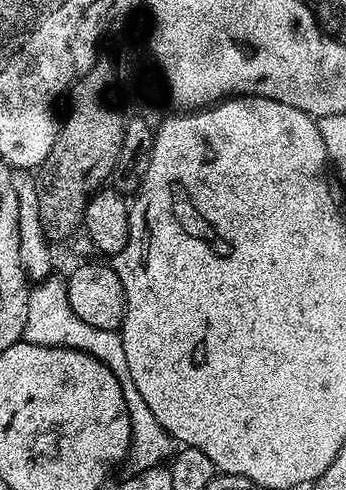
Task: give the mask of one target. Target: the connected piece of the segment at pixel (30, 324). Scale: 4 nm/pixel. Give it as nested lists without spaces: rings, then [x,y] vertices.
[[[50,275],[44,281],[38,281],[30,288],[27,303],[27,323],[23,327],[23,340],[32,345],[50,345],[51,347],[67,347],[89,353],[109,368],[111,375],[119,379],[119,387],[123,391],[125,406],[129,412],[129,422],[133,432],[132,444],[127,454],[127,466],[130,474],[147,471],[149,468],[164,466],[175,452],[175,442],[168,431],[151,415],[151,407],[139,395],[139,387],[135,387],[135,379],[131,379],[131,370],[127,367],[127,355],[123,352],[123,339],[116,329],[103,331],[83,323],[75,311],[71,311],[71,303],[67,299],[67,287],[62,278]]]

